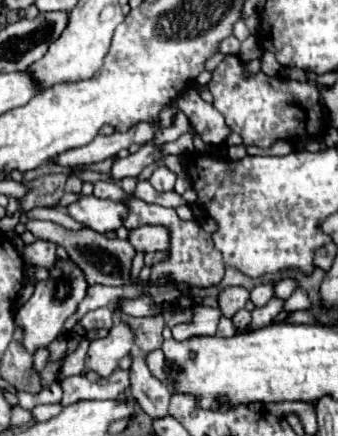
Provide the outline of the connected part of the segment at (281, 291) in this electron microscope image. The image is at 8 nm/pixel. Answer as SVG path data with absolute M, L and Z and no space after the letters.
M283 278L283 280L279 280L277 284L275 284L275 296L277 298L289 298L293 292L295 292L295 288L297 288L297 280L293 280L293 278Z

